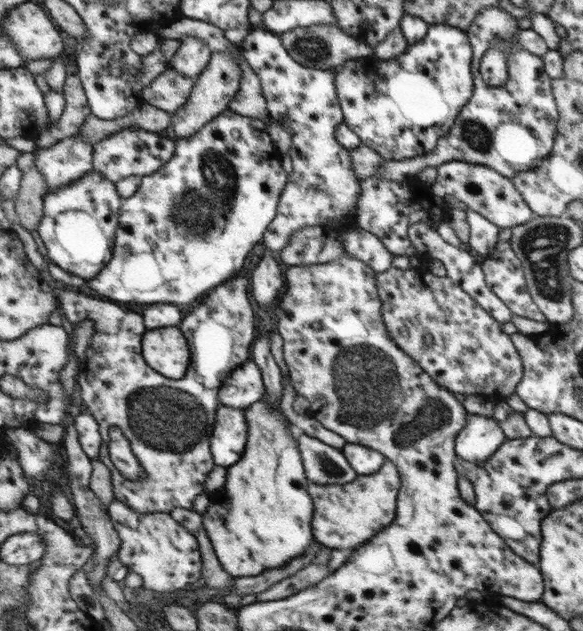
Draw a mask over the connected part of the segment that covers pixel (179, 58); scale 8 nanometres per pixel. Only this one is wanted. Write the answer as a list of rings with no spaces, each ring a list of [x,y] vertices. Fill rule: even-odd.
[[[184,36],[178,41],[178,48],[172,59],[167,62],[167,69],[194,79],[206,70],[211,59],[211,49],[193,36]]]

